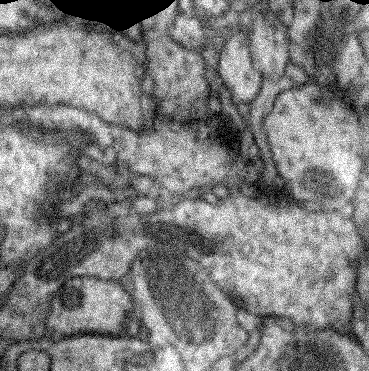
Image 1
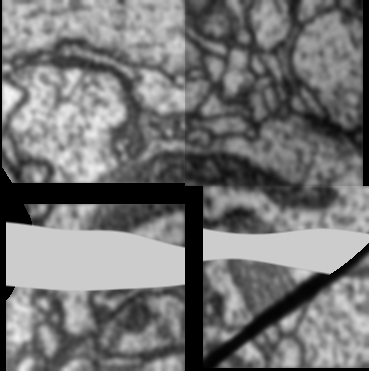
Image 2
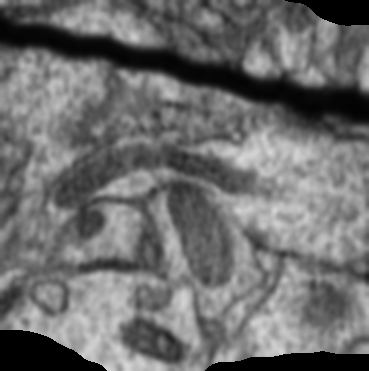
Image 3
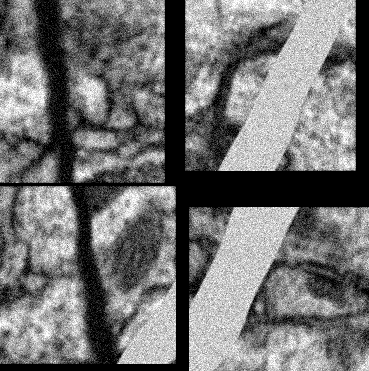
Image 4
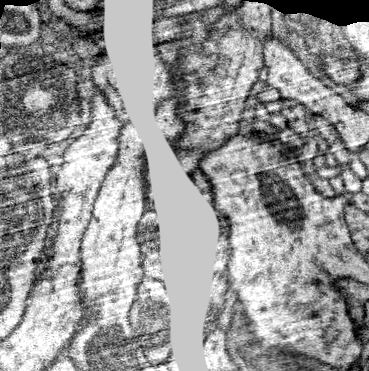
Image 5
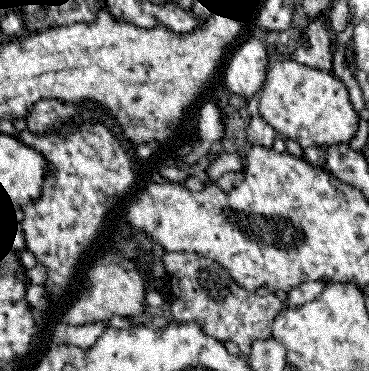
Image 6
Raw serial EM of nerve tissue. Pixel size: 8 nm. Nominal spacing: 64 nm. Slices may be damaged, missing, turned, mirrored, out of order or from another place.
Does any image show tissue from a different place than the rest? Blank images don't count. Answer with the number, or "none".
5

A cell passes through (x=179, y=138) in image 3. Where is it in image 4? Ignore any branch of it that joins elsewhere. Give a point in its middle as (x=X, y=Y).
(x=128, y=149)

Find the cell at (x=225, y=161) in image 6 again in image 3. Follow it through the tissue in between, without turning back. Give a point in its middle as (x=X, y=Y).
(x=196, y=128)

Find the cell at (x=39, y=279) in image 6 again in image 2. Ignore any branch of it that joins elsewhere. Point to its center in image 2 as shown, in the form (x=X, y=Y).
(x=32, y=176)

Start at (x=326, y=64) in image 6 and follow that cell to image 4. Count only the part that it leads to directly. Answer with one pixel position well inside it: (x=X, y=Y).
(x=23, y=0)

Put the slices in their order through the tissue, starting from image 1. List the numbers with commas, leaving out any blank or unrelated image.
1, 3, 2, 4, 6

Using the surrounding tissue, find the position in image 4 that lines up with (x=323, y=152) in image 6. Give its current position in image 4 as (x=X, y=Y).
(x=33, y=140)

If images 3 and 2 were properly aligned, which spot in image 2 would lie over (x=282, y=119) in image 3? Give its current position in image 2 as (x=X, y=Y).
(x=297, y=123)

